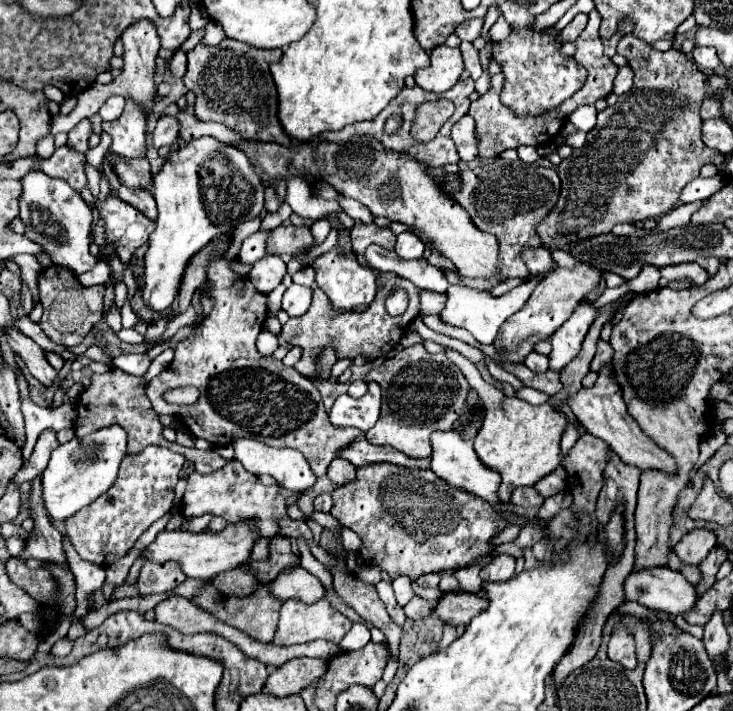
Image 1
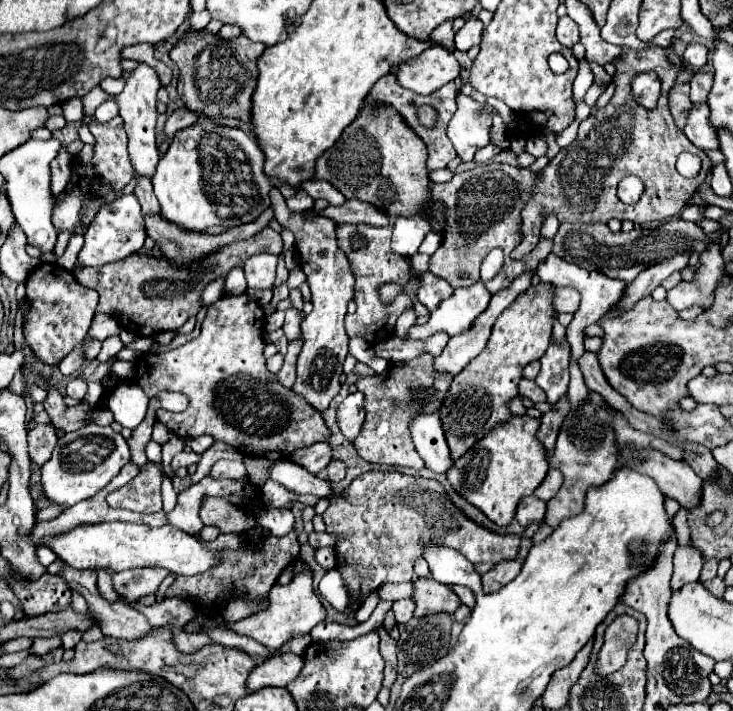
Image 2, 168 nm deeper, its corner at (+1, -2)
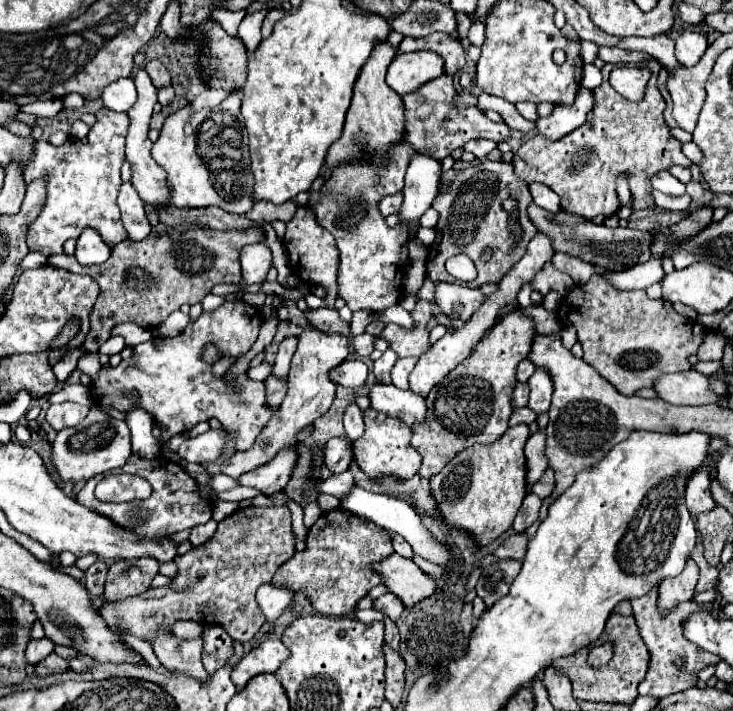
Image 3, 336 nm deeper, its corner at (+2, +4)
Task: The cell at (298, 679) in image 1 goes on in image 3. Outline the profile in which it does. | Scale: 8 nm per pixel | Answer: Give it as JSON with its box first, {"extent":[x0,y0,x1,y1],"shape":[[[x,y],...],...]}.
{"extent":[232,640,290,690],"shape":[[[264,640],[234,666],[232,682],[238,690],[242,690],[250,678],[266,672],[276,672],[280,664],[288,658],[288,654],[290,650],[280,640]]]}

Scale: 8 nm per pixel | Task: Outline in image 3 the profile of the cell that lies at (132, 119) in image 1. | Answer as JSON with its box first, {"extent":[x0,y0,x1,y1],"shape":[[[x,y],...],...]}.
{"extent":[26,108,130,256],"shape":[[[102,108],[96,113],[96,122],[90,126],[86,144],[82,144],[80,140],[68,140],[66,144],[56,148],[46,140],[36,142],[34,160],[26,168],[26,182],[32,182],[32,180],[48,174],[48,198],[46,198],[44,210],[40,212],[36,222],[30,224],[30,228],[28,228],[26,242],[32,252],[40,252],[44,256],[60,254],[62,244],[68,238],[78,238],[86,226],[96,228],[102,234],[102,238],[112,246],[126,240],[126,230],[120,224],[120,210],[118,210],[116,198],[118,198],[118,192],[122,186],[120,168],[124,164],[124,138],[126,138],[128,124],[130,124],[130,120],[126,114],[118,114],[108,108]]]}

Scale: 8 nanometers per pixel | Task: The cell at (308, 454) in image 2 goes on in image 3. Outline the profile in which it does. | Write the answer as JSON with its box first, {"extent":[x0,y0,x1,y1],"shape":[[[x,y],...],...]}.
{"extent":[238,446,298,496],"shape":[[[298,446],[290,448],[290,452],[286,452],[284,448],[282,452],[278,452],[278,456],[274,456],[274,460],[270,460],[270,464],[262,464],[262,468],[242,474],[238,482],[242,486],[258,488],[270,496],[274,492],[280,492],[290,482],[296,462],[298,462]]]}

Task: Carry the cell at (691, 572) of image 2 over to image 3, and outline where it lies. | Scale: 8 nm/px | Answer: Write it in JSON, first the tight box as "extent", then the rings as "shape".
{"extent":[658,558,698,612],"shape":[[[690,558],[690,560],[686,560],[686,568],[678,576],[662,580],[662,584],[658,586],[660,588],[660,598],[658,598],[660,610],[666,612],[680,602],[692,600],[696,582],[698,582],[698,566]]]}

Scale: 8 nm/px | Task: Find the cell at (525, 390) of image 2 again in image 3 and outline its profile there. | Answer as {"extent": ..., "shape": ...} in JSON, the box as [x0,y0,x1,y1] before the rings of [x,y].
{"extent":[512,382,530,408],"shape":[[[518,382],[518,384],[516,384],[516,388],[514,388],[514,394],[512,394],[512,406],[514,406],[514,408],[518,408],[518,406],[526,406],[528,394],[530,394],[528,384]]]}

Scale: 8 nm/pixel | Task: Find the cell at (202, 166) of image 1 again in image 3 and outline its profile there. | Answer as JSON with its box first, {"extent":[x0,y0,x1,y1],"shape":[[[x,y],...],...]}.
{"extent":[152,94,256,214],"shape":[[[230,94],[216,110],[192,112],[190,106],[174,112],[166,118],[160,138],[154,142],[152,158],[166,170],[166,186],[170,190],[170,204],[176,208],[208,208],[218,206],[230,214],[246,214],[254,208],[256,200],[250,192],[254,186],[254,174],[250,172],[250,152],[246,140],[246,128],[240,116],[240,94]]]}

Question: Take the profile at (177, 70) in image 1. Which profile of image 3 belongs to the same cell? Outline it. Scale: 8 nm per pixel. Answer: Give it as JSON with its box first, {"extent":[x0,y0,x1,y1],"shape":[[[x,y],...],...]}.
{"extent":[144,60,170,88],"shape":[[[150,60],[150,62],[146,62],[144,70],[150,74],[152,84],[154,84],[156,88],[162,88],[162,86],[168,86],[168,84],[170,84],[170,74],[168,74],[166,66],[164,66],[160,60]]]}

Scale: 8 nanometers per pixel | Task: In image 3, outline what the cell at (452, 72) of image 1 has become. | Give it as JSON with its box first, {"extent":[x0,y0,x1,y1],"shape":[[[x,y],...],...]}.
{"extent":[386,52,442,96],"shape":[[[436,52],[398,54],[388,66],[386,84],[394,92],[404,96],[442,74],[442,56],[438,56]]]}

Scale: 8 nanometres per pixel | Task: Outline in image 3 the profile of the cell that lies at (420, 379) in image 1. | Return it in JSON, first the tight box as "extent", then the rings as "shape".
{"extent":[352,408,422,480],"shape":[[[374,408],[364,410],[364,424],[366,424],[366,430],[358,440],[352,442],[352,452],[358,466],[364,470],[368,478],[376,480],[380,476],[394,474],[406,480],[420,470],[422,456],[418,456],[418,450],[410,444],[412,430],[406,424],[402,424],[398,418],[390,418],[382,412],[374,412]]]}

